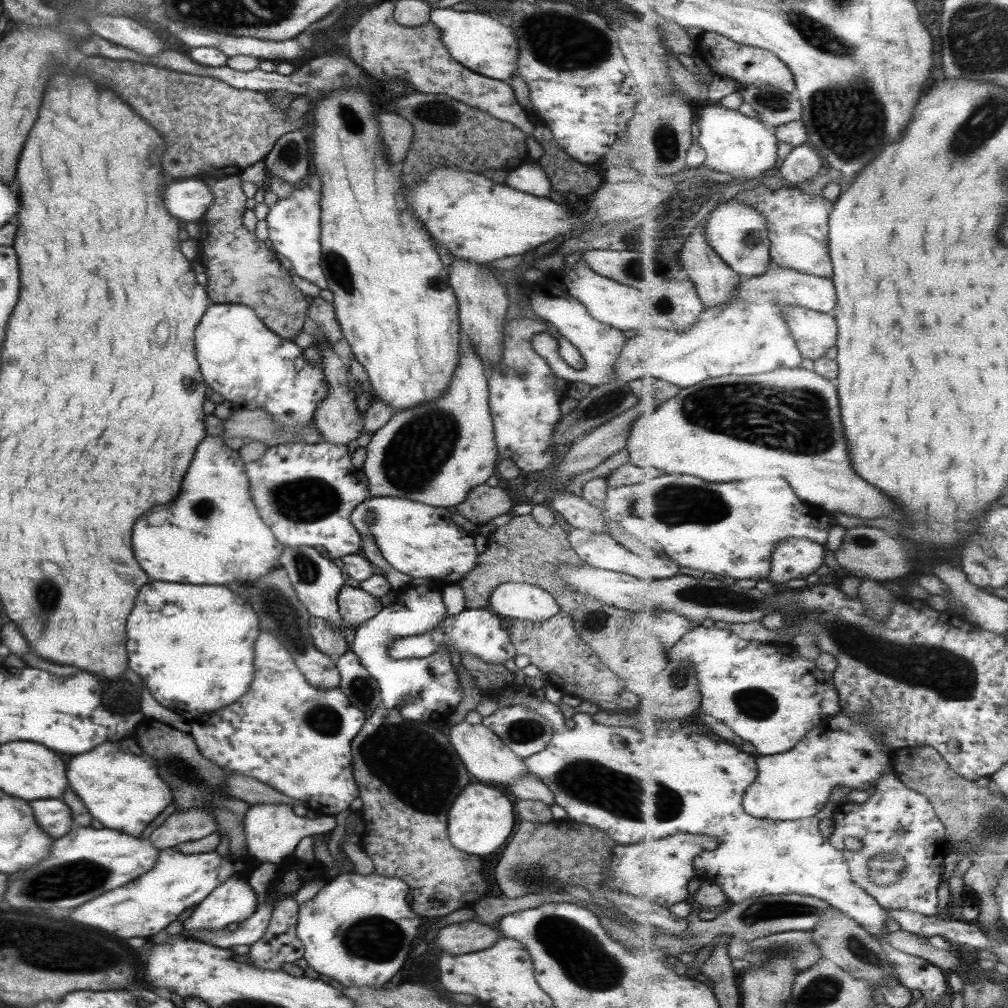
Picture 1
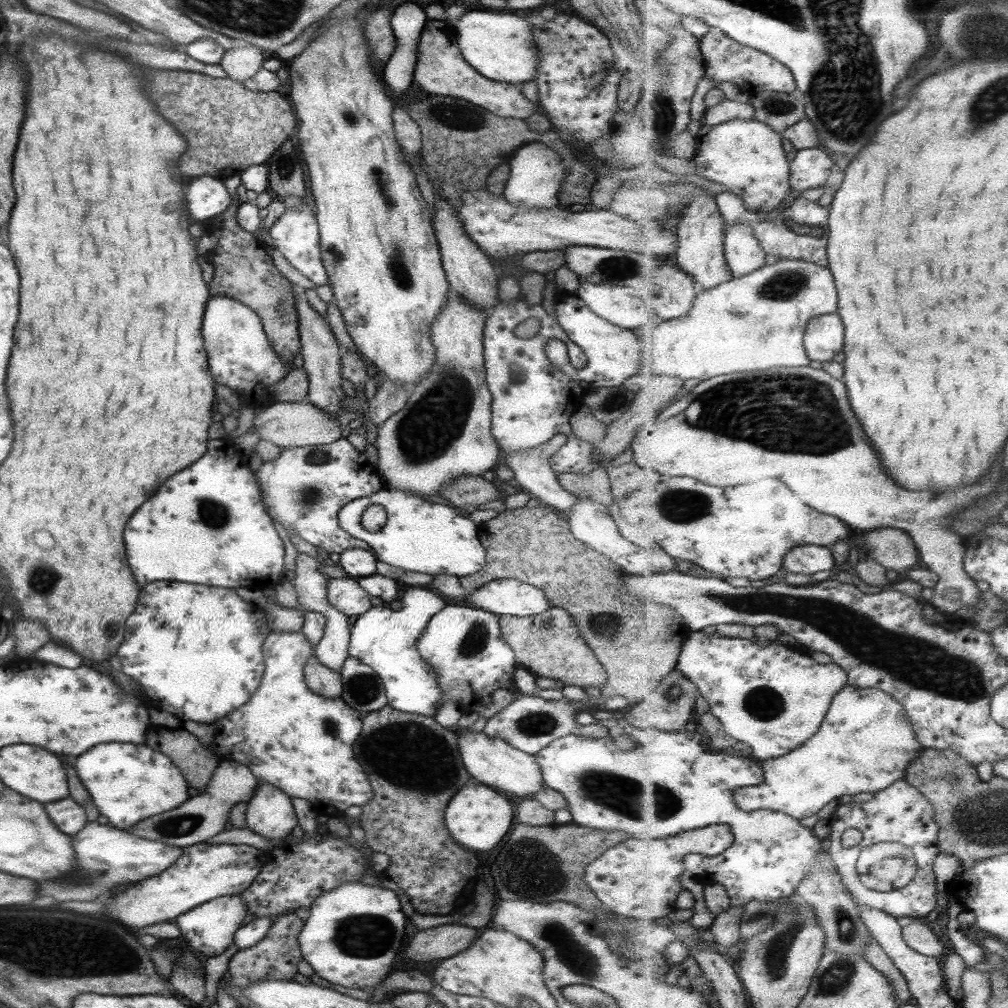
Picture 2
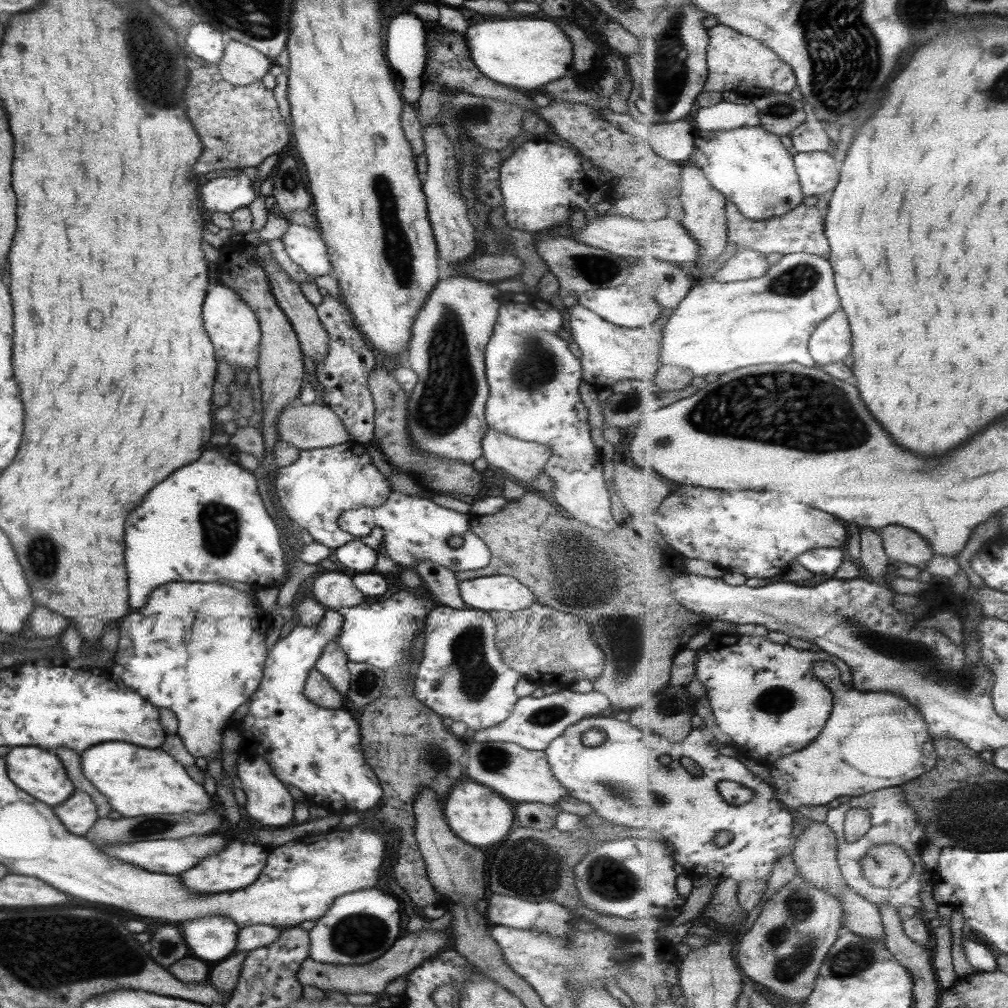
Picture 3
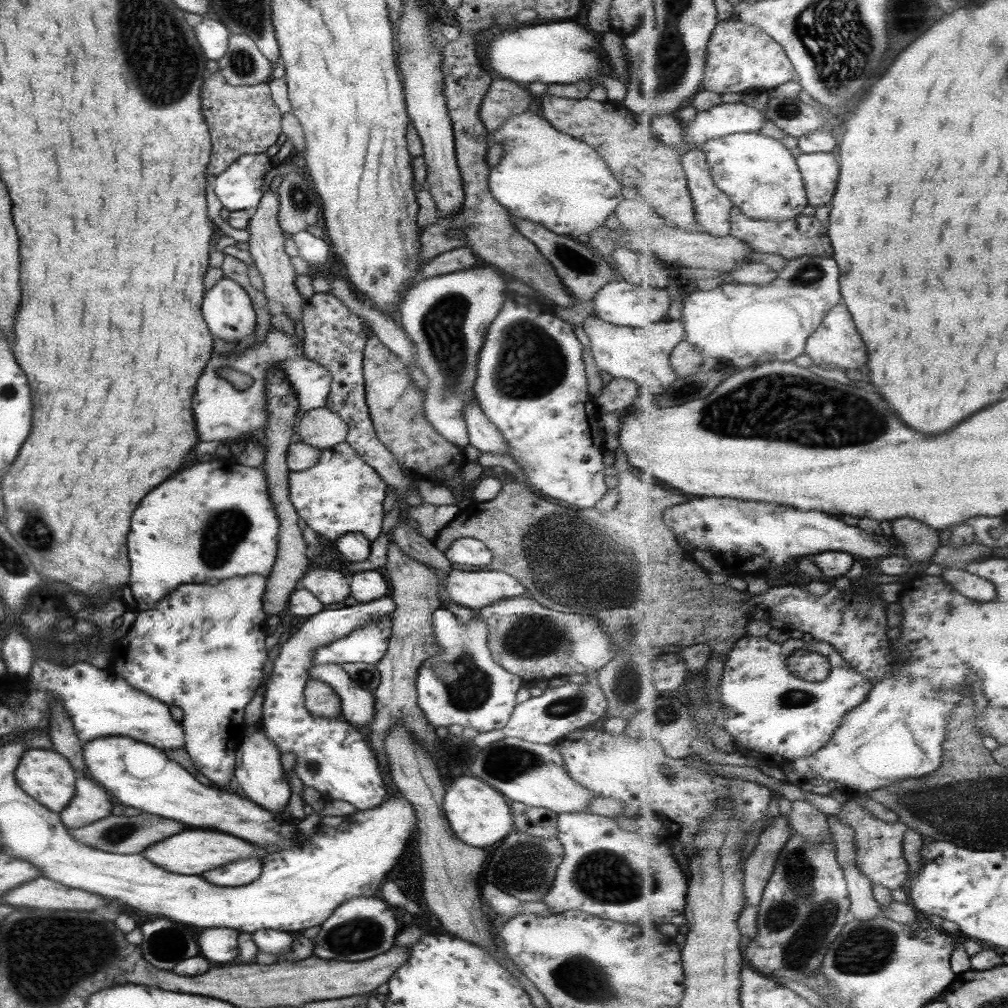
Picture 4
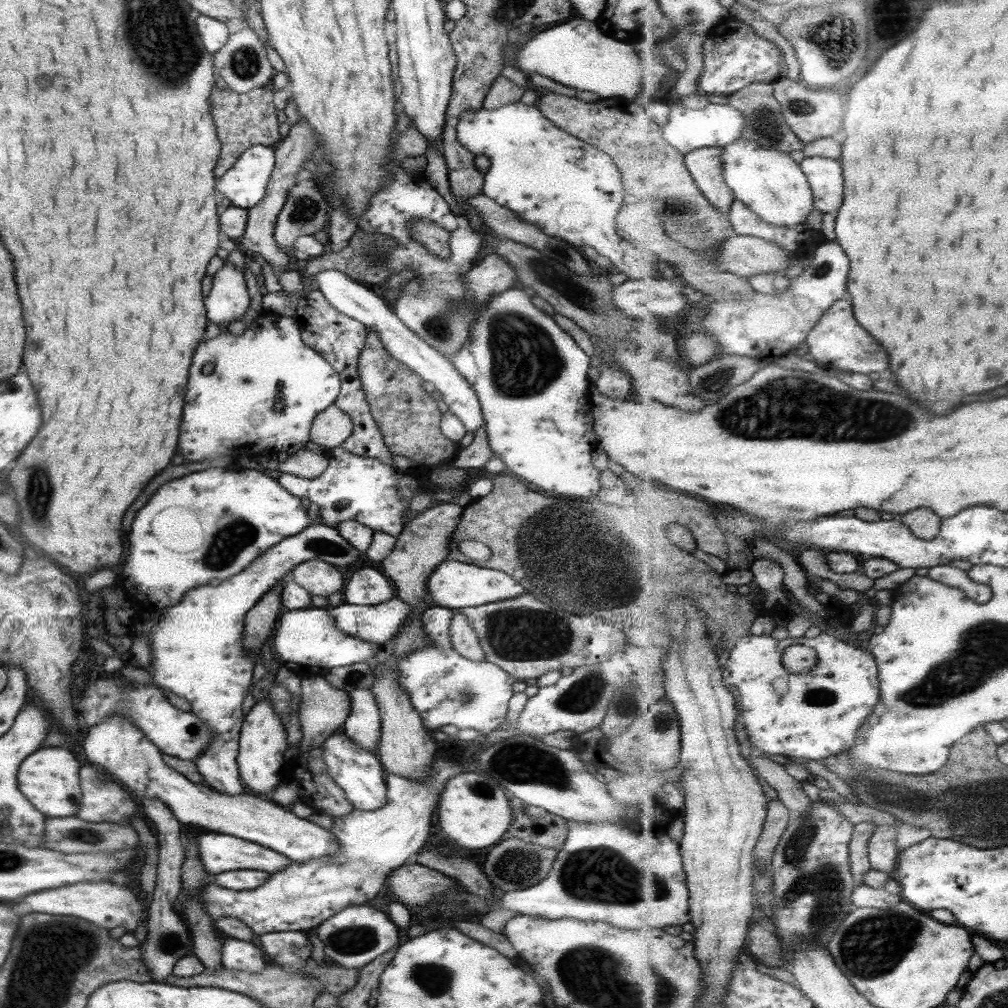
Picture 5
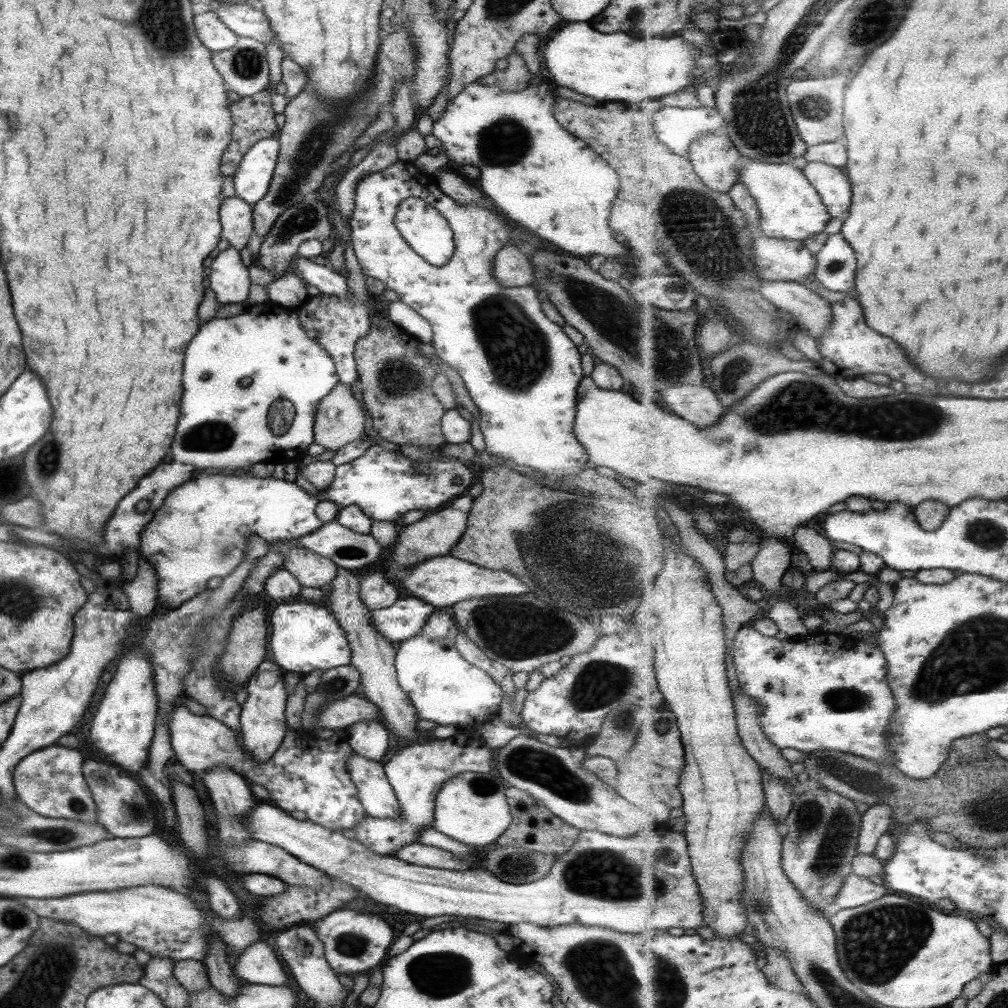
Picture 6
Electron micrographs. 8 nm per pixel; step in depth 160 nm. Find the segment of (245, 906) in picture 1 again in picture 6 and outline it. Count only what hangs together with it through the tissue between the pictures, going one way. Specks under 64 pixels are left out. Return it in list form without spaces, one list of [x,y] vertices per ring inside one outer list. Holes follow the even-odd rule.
[[[254,942],[237,955],[232,971],[245,984],[281,986],[287,982],[287,974],[275,955],[265,942]]]

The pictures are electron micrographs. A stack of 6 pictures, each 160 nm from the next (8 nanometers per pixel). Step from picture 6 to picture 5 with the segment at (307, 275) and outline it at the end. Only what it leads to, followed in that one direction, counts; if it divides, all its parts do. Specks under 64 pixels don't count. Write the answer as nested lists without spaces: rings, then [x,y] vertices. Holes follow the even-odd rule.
[[[333,269],[322,270],[314,274],[312,278],[315,279],[317,290],[325,297],[326,302],[331,307],[349,319],[355,319],[363,323],[369,331],[379,337],[385,350],[395,360],[408,366],[425,382],[431,383],[435,390],[441,393],[443,409],[451,415],[455,415],[467,432],[474,433],[477,432],[477,428],[485,426],[476,394],[467,384],[467,381],[455,370],[450,359],[429,346],[416,334],[413,334],[385,305],[385,302],[378,296],[373,287],[351,280],[343,272]]]

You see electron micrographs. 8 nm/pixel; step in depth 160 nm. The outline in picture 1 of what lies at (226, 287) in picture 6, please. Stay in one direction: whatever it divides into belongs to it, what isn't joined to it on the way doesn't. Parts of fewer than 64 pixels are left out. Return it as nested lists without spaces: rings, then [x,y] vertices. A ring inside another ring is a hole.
[[[209,304],[207,310],[203,313],[203,316],[200,318],[199,324],[196,326],[194,332],[194,350],[197,356],[197,362],[199,362],[199,368],[201,368],[201,374],[206,386],[209,388],[209,392],[217,392],[221,394],[225,401],[229,401],[233,410],[261,410],[261,412],[269,415],[269,418],[277,424],[278,432],[269,439],[265,441],[265,446],[271,448],[271,446],[281,446],[281,444],[299,444],[301,441],[297,439],[297,431],[303,430],[309,422],[313,422],[313,412],[315,412],[315,407],[318,405],[318,402],[326,395],[327,389],[326,384],[321,374],[320,363],[311,363],[307,362],[302,355],[302,351],[293,343],[291,340],[285,340],[284,338],[279,338],[276,334],[273,334],[260,320],[257,318],[257,315],[254,313],[254,310],[251,310],[248,306],[242,304]]]

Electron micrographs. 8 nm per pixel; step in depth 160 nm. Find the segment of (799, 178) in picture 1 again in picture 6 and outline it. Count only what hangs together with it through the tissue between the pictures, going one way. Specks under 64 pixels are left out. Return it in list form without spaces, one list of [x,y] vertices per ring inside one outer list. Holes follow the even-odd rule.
[[[808,162],[803,168],[806,177],[816,186],[832,218],[849,212],[851,206],[851,182],[842,168],[824,162]]]

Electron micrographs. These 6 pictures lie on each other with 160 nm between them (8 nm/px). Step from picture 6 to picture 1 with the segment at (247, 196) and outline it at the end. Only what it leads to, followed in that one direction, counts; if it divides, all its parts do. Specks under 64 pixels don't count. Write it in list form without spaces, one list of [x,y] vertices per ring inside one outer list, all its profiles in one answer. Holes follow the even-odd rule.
[[[189,178],[169,184],[163,192],[163,200],[171,216],[175,216],[183,224],[193,220],[198,222],[211,206],[213,195],[209,187],[199,178],[197,180]]]

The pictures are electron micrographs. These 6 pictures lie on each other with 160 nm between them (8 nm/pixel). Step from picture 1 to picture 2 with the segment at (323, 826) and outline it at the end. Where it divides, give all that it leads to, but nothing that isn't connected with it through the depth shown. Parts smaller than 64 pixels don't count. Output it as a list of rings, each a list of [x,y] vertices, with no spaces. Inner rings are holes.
[[[259,780],[244,817],[246,828],[279,845],[290,839],[291,829],[298,825],[290,796]]]

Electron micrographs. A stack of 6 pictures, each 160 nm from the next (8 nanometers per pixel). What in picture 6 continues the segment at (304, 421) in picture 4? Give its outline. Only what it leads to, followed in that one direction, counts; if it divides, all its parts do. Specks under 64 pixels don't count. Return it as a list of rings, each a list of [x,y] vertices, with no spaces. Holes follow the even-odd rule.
[[[339,382],[317,401],[313,421],[313,443],[326,451],[345,447],[364,433],[363,410],[350,388]]]

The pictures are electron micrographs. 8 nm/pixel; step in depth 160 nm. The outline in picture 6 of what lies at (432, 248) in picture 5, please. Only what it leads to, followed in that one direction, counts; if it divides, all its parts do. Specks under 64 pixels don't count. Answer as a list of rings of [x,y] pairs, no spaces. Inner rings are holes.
[[[417,197],[403,199],[397,205],[394,216],[393,225],[401,235],[401,238],[425,262],[439,268],[452,257],[454,251],[452,230],[442,216],[424,200]]]

